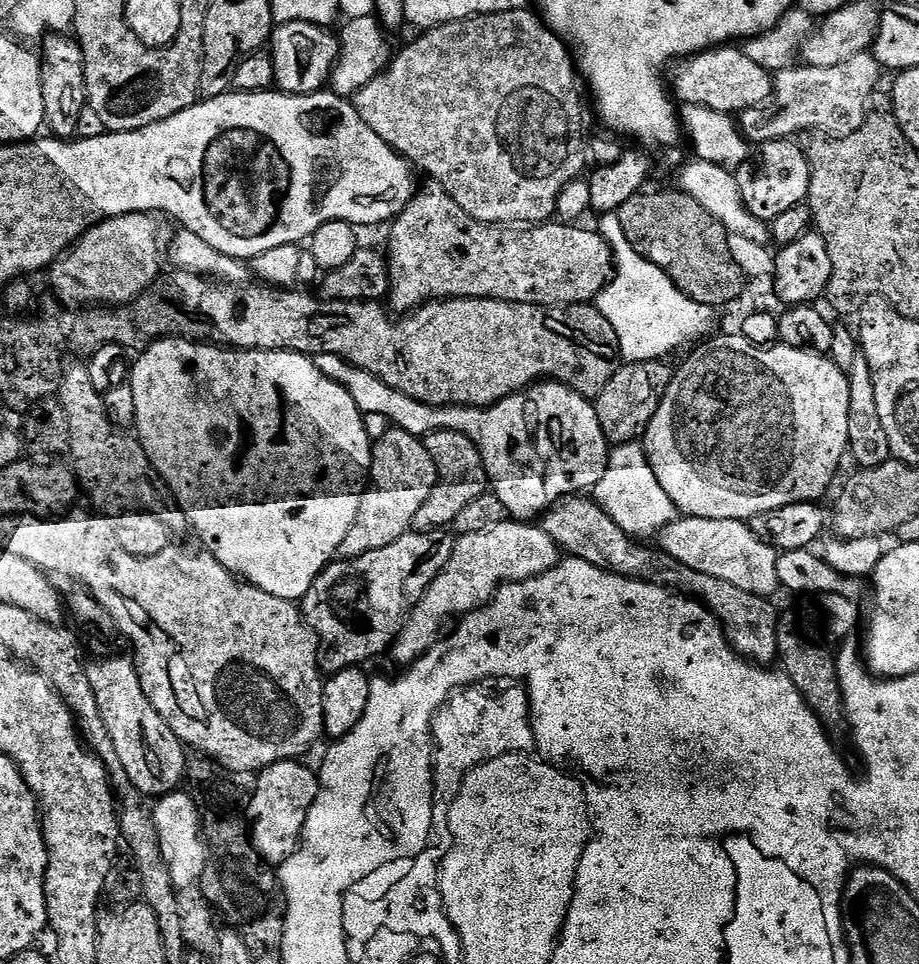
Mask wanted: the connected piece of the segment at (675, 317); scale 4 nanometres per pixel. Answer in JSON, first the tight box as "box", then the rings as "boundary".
{"box":[594,214,714,362],"boundary":[[[608,214],[601,220],[604,221],[598,225],[598,231],[604,237],[605,242],[612,248],[614,275],[609,280],[608,285],[601,290],[600,295],[596,297],[594,304],[610,322],[610,326],[614,326],[614,334],[618,334],[621,357],[628,362],[664,360],[668,358],[671,352],[676,352],[679,348],[686,347],[691,340],[701,339],[700,341],[703,341],[705,339],[703,336],[712,328],[714,309],[705,304],[694,302],[689,296],[682,294],[682,290],[678,290],[678,286],[674,286],[672,279],[661,268],[654,266],[654,262],[650,262],[637,254],[634,246],[630,246],[626,234],[622,230],[622,222],[619,215]]]}

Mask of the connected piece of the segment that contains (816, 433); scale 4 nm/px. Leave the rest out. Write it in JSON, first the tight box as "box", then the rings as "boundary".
{"box":[642,334,850,522],"boundary":[[[733,334],[733,336],[720,336],[720,337],[718,337],[718,338],[717,338],[717,340],[716,340],[716,341],[714,341],[714,342],[713,342],[713,344],[708,344],[708,345],[707,345],[707,344],[708,344],[708,343],[705,343],[705,344],[704,344],[704,345],[703,345],[703,346],[700,346],[700,347],[704,347],[704,346],[705,346],[705,348],[700,348],[700,349],[698,349],[698,350],[697,350],[697,352],[696,352],[696,353],[694,353],[694,354],[693,354],[693,356],[692,356],[692,357],[690,357],[690,358],[689,358],[689,360],[688,360],[688,361],[686,361],[686,362],[685,362],[685,364],[684,364],[684,365],[682,365],[682,366],[681,366],[681,368],[679,368],[679,367],[677,367],[677,368],[676,368],[676,369],[675,369],[675,372],[674,372],[674,375],[673,375],[673,377],[672,377],[672,384],[671,384],[671,386],[669,386],[669,387],[668,387],[668,393],[666,393],[666,394],[665,394],[665,396],[664,396],[664,397],[663,397],[663,398],[662,398],[662,402],[661,402],[661,403],[660,403],[660,405],[659,405],[659,406],[658,406],[658,414],[654,414],[654,418],[653,418],[653,419],[652,419],[652,421],[651,421],[651,422],[650,422],[650,426],[649,426],[649,427],[648,427],[648,432],[647,432],[647,433],[646,433],[646,435],[645,435],[645,436],[644,436],[644,438],[643,438],[643,441],[642,441],[642,447],[643,447],[643,449],[644,449],[644,453],[646,453],[646,455],[647,455],[647,456],[648,456],[648,461],[649,461],[649,462],[650,462],[650,466],[651,466],[651,467],[652,467],[652,469],[653,469],[653,470],[654,470],[654,478],[658,478],[658,486],[662,486],[662,490],[664,490],[664,491],[665,491],[665,492],[666,492],[666,494],[668,494],[668,495],[669,495],[669,496],[670,496],[670,502],[674,502],[674,506],[675,506],[675,507],[676,507],[676,510],[677,510],[677,513],[679,513],[679,515],[680,515],[680,516],[681,516],[681,517],[685,517],[685,516],[693,516],[693,517],[694,517],[694,518],[710,518],[710,519],[711,519],[711,520],[742,520],[742,521],[745,521],[745,522],[748,522],[748,521],[751,521],[751,519],[752,519],[752,517],[753,517],[753,516],[757,516],[757,515],[758,515],[758,514],[762,514],[762,513],[763,513],[763,512],[769,512],[769,511],[770,511],[770,510],[778,510],[778,506],[790,506],[790,505],[791,505],[791,504],[799,504],[799,503],[800,503],[800,501],[802,501],[802,500],[810,500],[810,501],[813,501],[813,502],[816,502],[816,501],[819,501],[819,500],[820,500],[820,499],[821,499],[821,498],[820,498],[820,497],[819,497],[819,496],[820,496],[820,495],[822,495],[822,494],[823,494],[823,492],[824,492],[824,491],[826,491],[826,490],[827,490],[827,488],[828,488],[828,487],[830,487],[830,486],[831,486],[831,484],[832,484],[832,479],[834,479],[834,478],[835,478],[835,476],[836,476],[836,471],[838,471],[838,470],[839,470],[839,468],[840,468],[840,463],[842,463],[842,462],[843,462],[843,460],[844,460],[844,456],[845,456],[845,460],[846,460],[846,453],[847,453],[847,452],[848,452],[848,439],[849,439],[849,438],[850,438],[850,386],[849,386],[849,385],[848,385],[848,373],[847,373],[847,372],[843,372],[843,371],[842,371],[842,370],[840,370],[840,369],[839,369],[839,368],[838,368],[838,366],[836,366],[836,365],[835,365],[835,363],[834,363],[834,362],[833,362],[833,360],[831,360],[831,359],[829,359],[829,357],[828,357],[828,356],[827,356],[827,355],[820,355],[820,354],[819,354],[819,353],[818,353],[818,352],[815,352],[815,351],[813,351],[813,350],[809,350],[809,349],[808,349],[808,348],[807,348],[807,347],[805,347],[805,348],[792,348],[792,347],[790,347],[790,345],[786,345],[786,344],[784,344],[784,343],[781,343],[781,342],[777,342],[777,343],[775,343],[775,344],[773,344],[773,345],[771,345],[771,346],[761,346],[761,345],[758,345],[758,344],[752,344],[752,343],[750,343],[750,341],[748,341],[748,340],[747,340],[747,339],[746,339],[746,338],[745,338],[745,337],[744,337],[744,336],[741,336],[741,335],[739,335],[739,334]]]}

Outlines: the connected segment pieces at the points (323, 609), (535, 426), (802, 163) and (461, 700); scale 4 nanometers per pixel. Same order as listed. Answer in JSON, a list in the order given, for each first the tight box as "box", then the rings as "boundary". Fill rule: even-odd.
[{"box":[302,530,456,674],"boundary":[[[411,530],[382,549],[372,550],[352,559],[337,558],[327,564],[302,601],[304,619],[320,639],[321,669],[325,673],[335,674],[347,668],[367,665],[367,660],[372,660],[383,652],[385,655],[395,644],[396,635],[404,629],[408,615],[416,609],[434,578],[438,578],[438,574],[442,574],[442,570],[450,562],[455,546],[456,540],[451,531]]]},{"box":[313,354,610,522],"boundary":[[[321,354],[313,357],[313,360],[322,374],[347,390],[364,415],[379,414],[387,418],[393,427],[404,429],[408,434],[414,434],[420,439],[426,438],[430,433],[443,431],[466,434],[466,438],[470,438],[470,442],[474,442],[474,446],[482,454],[491,491],[502,501],[502,506],[506,506],[511,519],[532,522],[543,517],[548,509],[555,507],[565,496],[587,493],[587,488],[595,489],[608,469],[610,445],[602,434],[595,403],[564,384],[541,382],[488,408],[468,408],[464,405],[434,407],[394,390],[376,375],[348,364],[337,355]]]},{"box":[735,139,810,222],"boundary":[[[795,139],[770,140],[759,145],[754,159],[735,173],[738,190],[742,194],[742,202],[754,218],[770,222],[778,218],[778,214],[786,214],[790,206],[798,206],[808,199],[810,190],[810,166],[803,147]]]},{"box":[432,683,536,833],"boundary":[[[509,683],[509,688],[484,688],[488,686],[469,686],[452,693],[441,703],[436,715],[432,717],[432,739],[434,741],[434,791],[432,812],[438,814],[438,830],[447,833],[450,806],[470,772],[480,764],[506,754],[532,754],[536,752],[536,739],[532,729],[532,707],[528,704],[528,692],[519,683]]]}]

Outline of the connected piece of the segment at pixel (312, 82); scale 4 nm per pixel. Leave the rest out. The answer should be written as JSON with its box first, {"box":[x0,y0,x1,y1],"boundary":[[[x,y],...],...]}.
{"box":[270,22,340,96],"boundary":[[[290,22],[275,29],[270,55],[276,70],[275,87],[288,96],[309,96],[331,81],[336,63],[340,61],[340,42],[329,29],[319,28],[317,24]]]}

